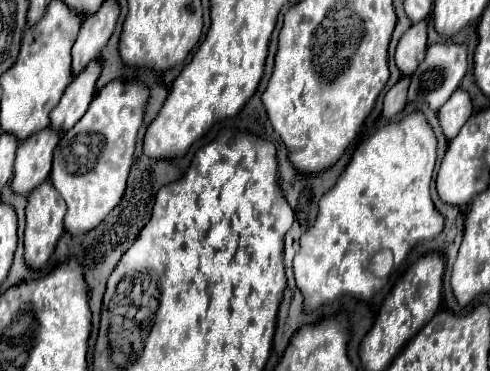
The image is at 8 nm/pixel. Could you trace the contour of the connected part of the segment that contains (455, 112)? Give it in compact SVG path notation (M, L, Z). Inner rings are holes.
M456 89L452 93L452 99L448 99L448 103L444 103L444 107L440 107L438 111L438 119L446 139L454 139L472 113L474 113L474 107L472 107L470 95L464 89Z

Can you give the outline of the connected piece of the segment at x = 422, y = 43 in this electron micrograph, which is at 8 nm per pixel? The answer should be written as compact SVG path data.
M426 21L414 23L400 39L396 47L396 65L402 75L412 75L426 53Z

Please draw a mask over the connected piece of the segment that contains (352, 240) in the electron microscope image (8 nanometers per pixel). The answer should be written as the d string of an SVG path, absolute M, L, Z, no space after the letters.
M412 111L398 123L388 123L358 145L336 185L328 189L320 199L314 225L300 237L300 251L294 257L294 277L298 289L304 295L304 307L308 311L324 303L332 303L343 295L368 301L374 293L382 289L380 279L372 275L369 269L376 253L390 251L398 267L416 243L436 237L444 229L444 217L436 211L430 199L430 179L434 165L436 137L422 111Z

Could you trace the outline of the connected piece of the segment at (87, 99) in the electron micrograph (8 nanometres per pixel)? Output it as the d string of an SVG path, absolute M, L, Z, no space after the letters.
M92 59L92 63L88 63L88 67L68 85L68 91L62 95L60 103L56 105L56 111L52 111L50 127L56 127L56 131L64 133L82 119L82 115L94 99L96 81L100 73L102 61Z

